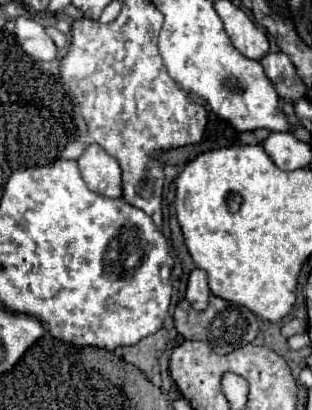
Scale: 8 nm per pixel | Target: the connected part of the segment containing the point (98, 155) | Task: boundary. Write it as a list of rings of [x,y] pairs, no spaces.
[[[92,143],[84,149],[78,159],[80,173],[86,185],[104,197],[120,197],[122,195],[122,179],[120,165],[114,157],[110,157],[98,143]]]

